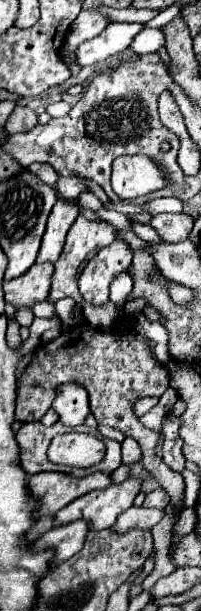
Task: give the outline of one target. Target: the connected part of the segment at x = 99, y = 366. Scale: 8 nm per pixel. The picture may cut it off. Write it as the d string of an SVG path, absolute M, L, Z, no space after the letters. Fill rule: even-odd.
M128 315L128 319L124 317L122 327L114 323L108 329L94 327L88 321L84 321L78 323L78 327L74 325L62 329L56 339L36 349L32 363L24 369L18 381L16 417L22 423L40 421L44 413L52 407L52 401L56 399L58 389L64 383L78 383L88 391L92 415L100 425L118 429L124 435L130 435L138 441L144 453L144 467L148 469L150 475L154 475L160 481L160 485L170 495L170 503L176 507L176 513L180 515L180 511L184 511L184 505L180 503L184 497L184 477L172 473L168 465L164 465L160 459L154 457L154 447L160 433L144 427L138 415L134 413L134 403L138 399L148 395L162 395L170 385L168 371L154 357L150 349L150 339L136 329L136 321Z

